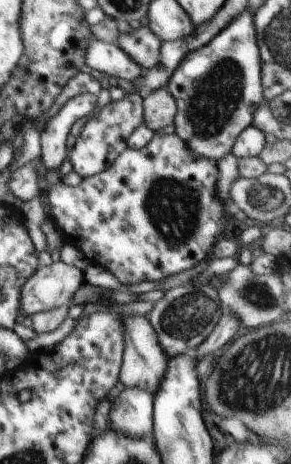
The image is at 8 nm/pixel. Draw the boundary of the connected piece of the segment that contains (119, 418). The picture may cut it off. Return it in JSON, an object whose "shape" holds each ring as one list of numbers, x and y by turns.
{"shape":[[125,387,112,402,108,428,129,434,129,438,151,436,153,396,147,390]]}

